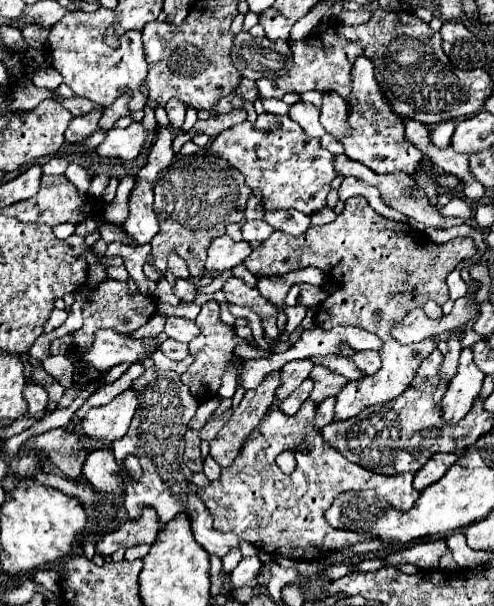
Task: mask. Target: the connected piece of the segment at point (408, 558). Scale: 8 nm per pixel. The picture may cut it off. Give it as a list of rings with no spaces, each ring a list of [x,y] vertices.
[[[421,540],[413,546],[407,546],[403,550],[397,550],[385,558],[385,566],[401,566],[401,564],[417,564],[423,570],[433,570],[439,564],[439,558],[447,550],[445,540]]]

